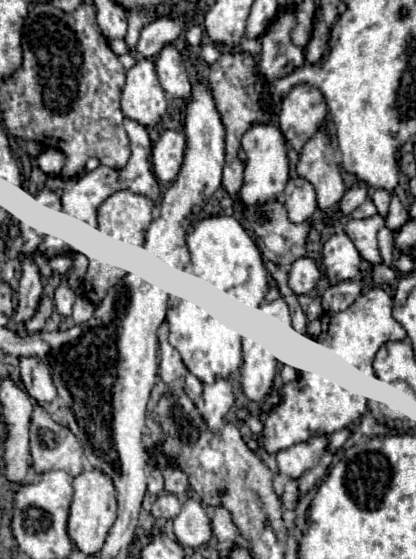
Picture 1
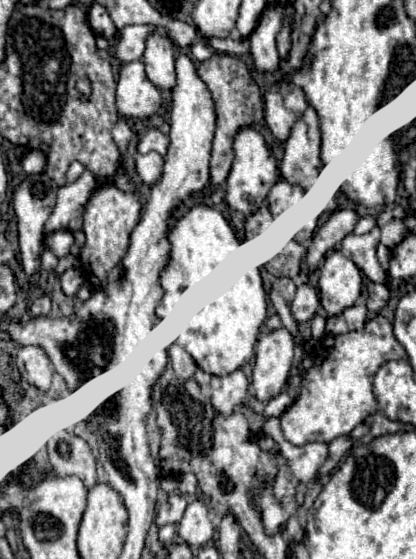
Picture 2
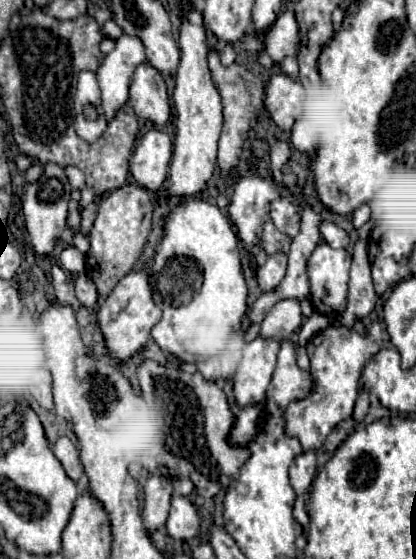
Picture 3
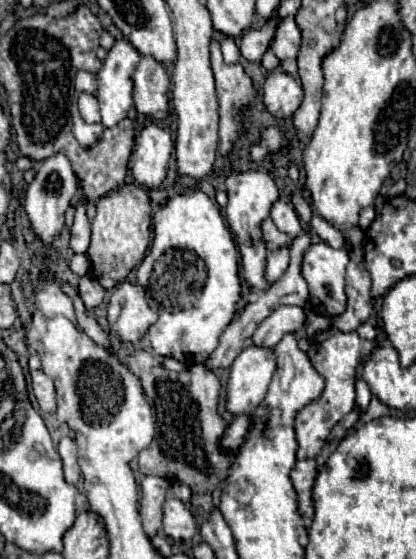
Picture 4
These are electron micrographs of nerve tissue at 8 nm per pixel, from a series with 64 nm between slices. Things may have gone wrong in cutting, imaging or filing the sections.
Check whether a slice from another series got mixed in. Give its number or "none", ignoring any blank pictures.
none

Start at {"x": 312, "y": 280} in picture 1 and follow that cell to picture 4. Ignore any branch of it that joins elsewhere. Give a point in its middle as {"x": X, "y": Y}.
{"x": 289, "y": 319}

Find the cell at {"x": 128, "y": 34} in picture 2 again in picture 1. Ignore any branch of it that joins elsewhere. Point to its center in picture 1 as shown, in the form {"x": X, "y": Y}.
{"x": 164, "y": 31}

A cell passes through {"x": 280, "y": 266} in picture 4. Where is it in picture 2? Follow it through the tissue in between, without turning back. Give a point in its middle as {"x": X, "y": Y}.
{"x": 283, "y": 290}

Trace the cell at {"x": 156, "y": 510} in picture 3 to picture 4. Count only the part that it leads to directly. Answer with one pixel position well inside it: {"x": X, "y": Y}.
{"x": 155, "y": 489}

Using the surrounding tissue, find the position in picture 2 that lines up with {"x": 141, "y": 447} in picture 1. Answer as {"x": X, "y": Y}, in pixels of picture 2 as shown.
{"x": 153, "y": 449}

